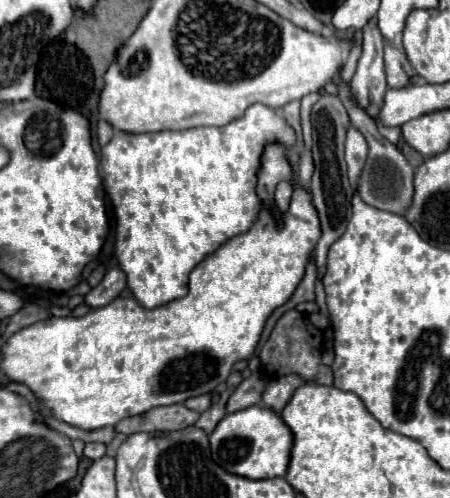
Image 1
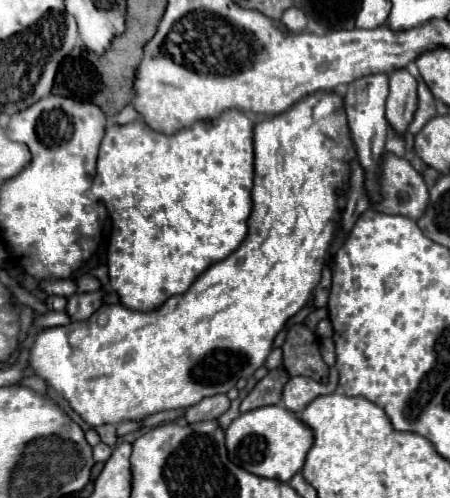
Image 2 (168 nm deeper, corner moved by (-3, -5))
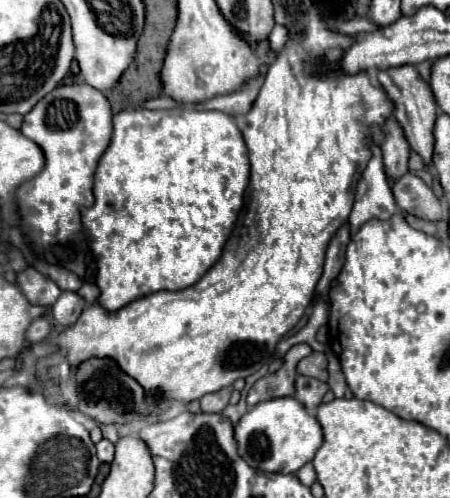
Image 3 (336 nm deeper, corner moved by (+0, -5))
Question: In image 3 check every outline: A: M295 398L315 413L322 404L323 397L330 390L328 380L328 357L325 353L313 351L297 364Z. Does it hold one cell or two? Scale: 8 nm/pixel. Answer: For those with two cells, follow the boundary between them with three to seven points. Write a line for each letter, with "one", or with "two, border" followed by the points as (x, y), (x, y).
A: two, border (298, 375), (312, 376), (325, 382)

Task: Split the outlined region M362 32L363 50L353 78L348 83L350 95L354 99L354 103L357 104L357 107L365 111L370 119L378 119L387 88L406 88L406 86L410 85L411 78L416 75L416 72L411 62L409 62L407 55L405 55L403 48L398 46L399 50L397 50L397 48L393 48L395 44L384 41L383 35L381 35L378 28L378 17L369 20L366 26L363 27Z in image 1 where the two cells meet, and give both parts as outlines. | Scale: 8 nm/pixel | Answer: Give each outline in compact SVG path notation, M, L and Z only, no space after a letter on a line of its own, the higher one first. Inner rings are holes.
M378 17L363 27L361 58L349 84L351 98L370 119L378 119L388 84L384 68L383 35L378 28Z
M385 42L384 45L384 68L388 88L406 88L416 72L405 55L404 49L398 46L399 50L397 50L393 45L395 44L391 42Z

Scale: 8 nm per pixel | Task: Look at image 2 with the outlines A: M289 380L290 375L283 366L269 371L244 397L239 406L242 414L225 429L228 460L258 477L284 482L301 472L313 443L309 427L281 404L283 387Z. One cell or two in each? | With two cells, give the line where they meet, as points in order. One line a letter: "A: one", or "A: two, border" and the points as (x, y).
A: two, border (280, 404), (266, 404), (242, 413)

